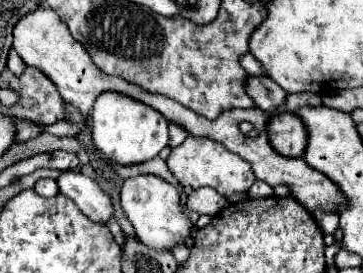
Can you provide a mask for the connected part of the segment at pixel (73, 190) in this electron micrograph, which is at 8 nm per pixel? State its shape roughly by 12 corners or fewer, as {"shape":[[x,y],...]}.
{"shape":[[65,171],[59,191],[99,225],[113,219],[111,197],[81,173]]}

